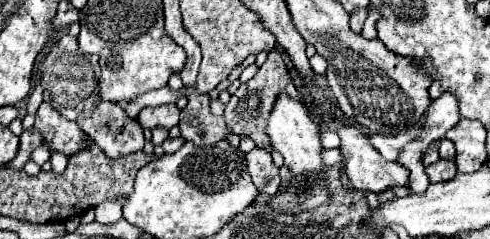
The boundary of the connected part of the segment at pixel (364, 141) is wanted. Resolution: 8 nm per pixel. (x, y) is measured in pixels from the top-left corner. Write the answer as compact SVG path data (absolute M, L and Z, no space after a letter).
M340 124L338 136L340 136L340 150L346 160L346 174L350 178L350 184L356 190L372 190L378 194L392 186L400 186L400 184L408 186L408 170L398 162L384 160L380 156L380 152L376 152L376 148L372 148L370 136L364 134L356 124Z

